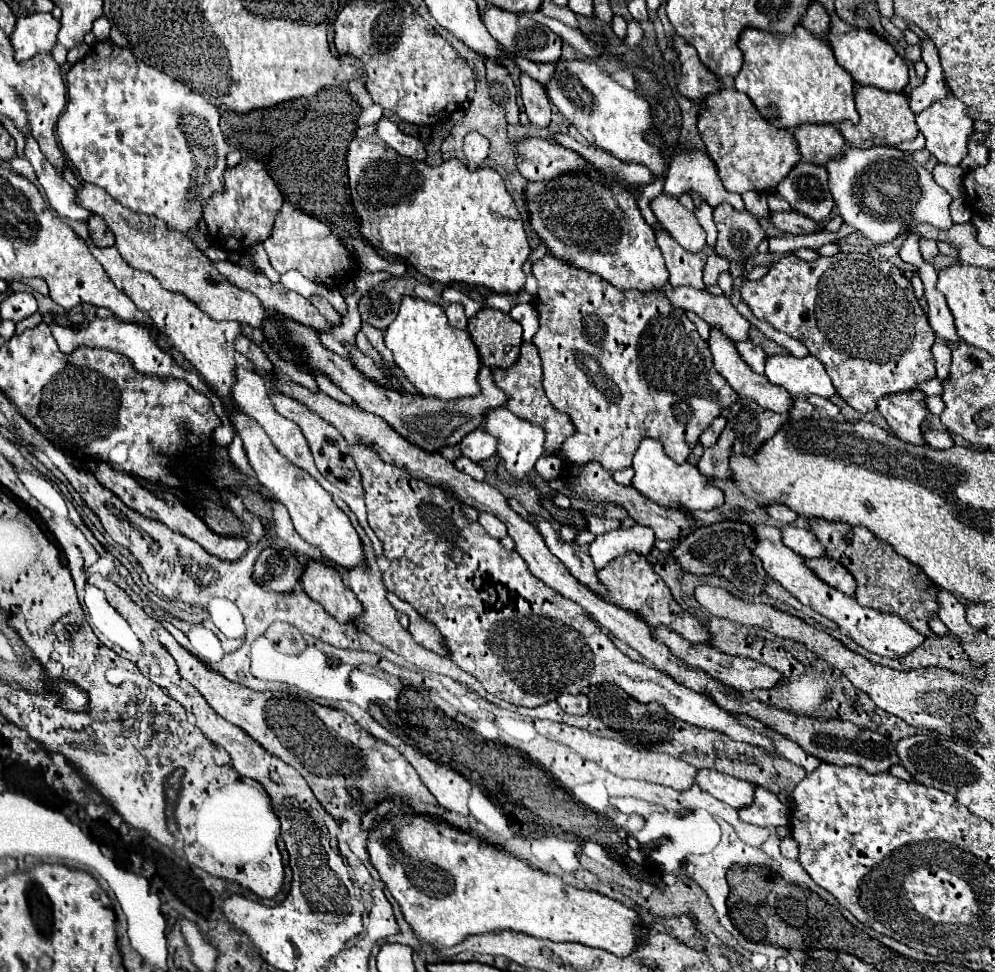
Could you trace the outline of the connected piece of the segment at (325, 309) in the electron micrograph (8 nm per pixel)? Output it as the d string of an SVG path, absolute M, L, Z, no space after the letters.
M314 296L314 298L312 298L312 304L318 308L318 312L320 312L332 326L340 326L340 324L342 324L342 316L332 308L332 304L330 304L326 298Z

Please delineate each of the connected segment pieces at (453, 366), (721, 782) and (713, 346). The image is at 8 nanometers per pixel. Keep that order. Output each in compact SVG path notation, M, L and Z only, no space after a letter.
M404 296L394 322L386 328L384 342L392 350L398 368L422 396L452 400L478 394L478 350L466 330L456 330L448 324L446 312L440 304Z
M698 770L696 774L696 784L712 794L714 798L730 804L732 808L748 806L752 802L752 790L754 786L750 782L738 780L734 776L716 772L716 770Z
M716 326L710 328L710 338L708 338L708 346L710 346L710 352L712 352L712 358L714 358L714 368L718 370L720 376L724 376L728 380L728 384L740 394L740 396L746 396L746 398L752 398L756 400L760 406L764 406L766 410L772 410L772 412L788 412L790 406L792 406L792 398L786 390L780 390L780 386L772 386L768 382L766 376L760 376L756 372L752 372L748 368L748 364L744 364L744 360L740 358L734 342L730 338L726 338L724 332L720 332Z

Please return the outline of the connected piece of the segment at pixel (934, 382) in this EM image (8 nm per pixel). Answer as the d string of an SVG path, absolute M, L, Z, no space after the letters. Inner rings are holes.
M932 378L928 382L918 384L918 390L922 390L928 396L940 396L942 394L942 380L940 378Z

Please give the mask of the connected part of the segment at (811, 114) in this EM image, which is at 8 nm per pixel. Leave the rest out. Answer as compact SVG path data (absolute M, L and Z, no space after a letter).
M796 24L792 34L766 34L758 28L746 28L738 46L744 54L744 64L734 78L736 90L748 94L758 112L772 126L794 128L806 122L858 122L852 76L838 66L830 44L822 38L816 38L802 24Z

